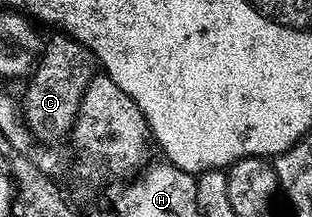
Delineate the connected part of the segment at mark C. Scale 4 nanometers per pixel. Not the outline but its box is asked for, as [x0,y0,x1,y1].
[19,32,98,144]

